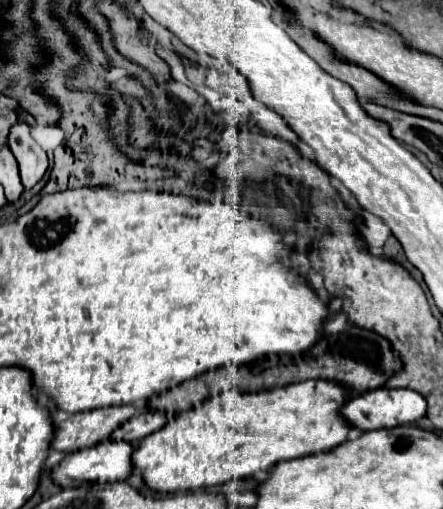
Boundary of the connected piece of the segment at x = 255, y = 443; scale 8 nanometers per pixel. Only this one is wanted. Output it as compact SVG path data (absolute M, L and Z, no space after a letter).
M297 382L273 390L263 390L257 394L237 394L221 400L219 396L207 398L197 408L181 412L173 416L157 434L149 434L143 438L133 454L131 464L141 472L143 482L151 490L160 493L179 492L179 490L195 490L223 484L231 478L247 478L259 470L267 472L281 460L293 460L309 454L327 452L341 442L347 440L351 426L341 420L339 408L347 400L347 390L337 386L335 382Z

